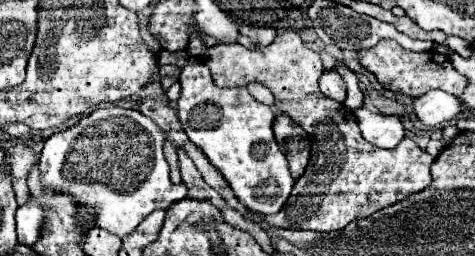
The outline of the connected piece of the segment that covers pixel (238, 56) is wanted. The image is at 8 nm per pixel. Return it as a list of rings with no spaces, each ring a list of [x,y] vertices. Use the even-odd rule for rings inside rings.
[[[282,32],[274,38],[274,42],[266,48],[256,48],[248,50],[240,44],[220,44],[214,48],[208,48],[204,52],[204,62],[208,64],[212,78],[216,86],[248,86],[250,82],[260,82],[264,84],[276,98],[276,108],[288,114],[298,126],[306,130],[312,142],[312,154],[306,172],[296,180],[290,198],[286,200],[284,208],[274,214],[274,216],[264,216],[264,220],[270,226],[278,228],[294,228],[294,230],[316,230],[316,232],[334,232],[342,230],[354,220],[368,218],[370,214],[392,206],[410,194],[416,194],[424,188],[430,186],[432,176],[430,176],[430,166],[434,162],[434,156],[428,152],[420,150],[412,138],[404,138],[394,150],[382,150],[372,146],[360,136],[360,128],[352,112],[344,108],[340,102],[332,102],[318,90],[318,78],[322,76],[324,68],[320,62],[320,56],[310,50],[296,32]]]

